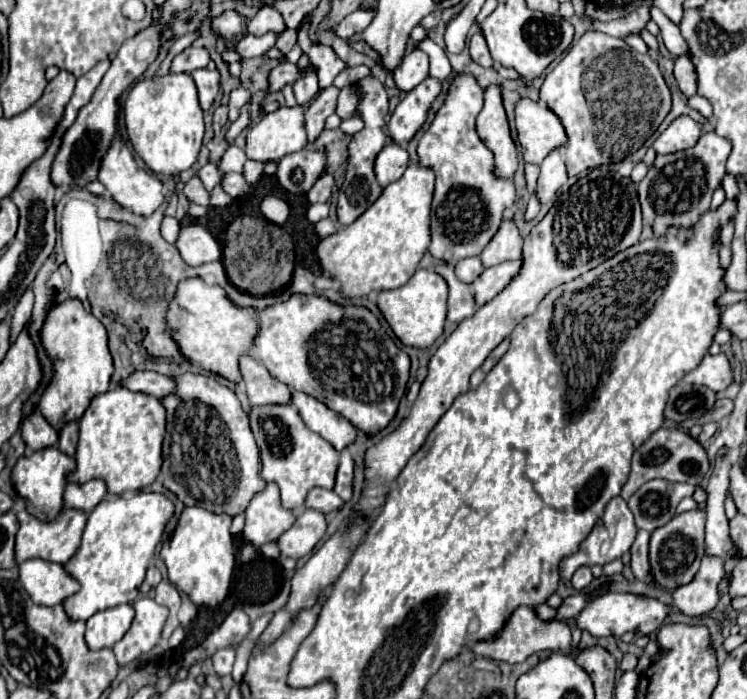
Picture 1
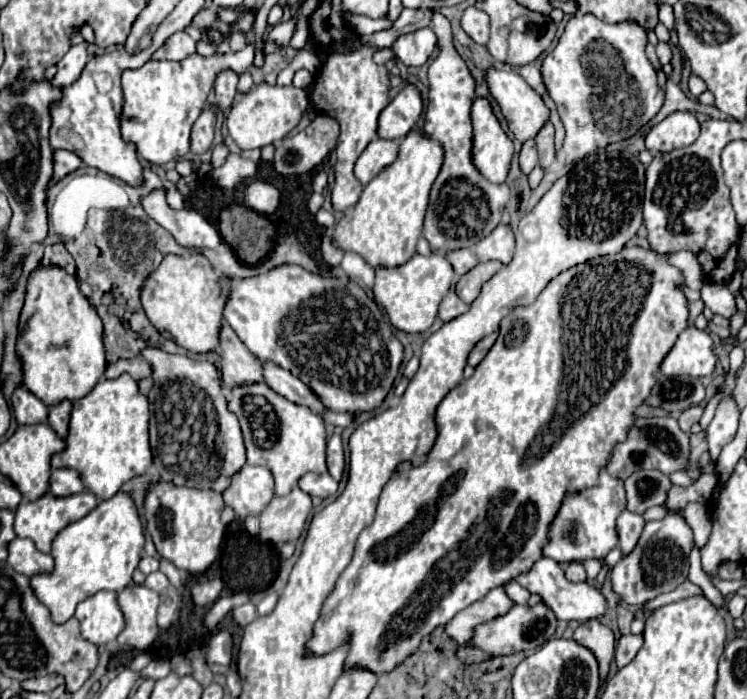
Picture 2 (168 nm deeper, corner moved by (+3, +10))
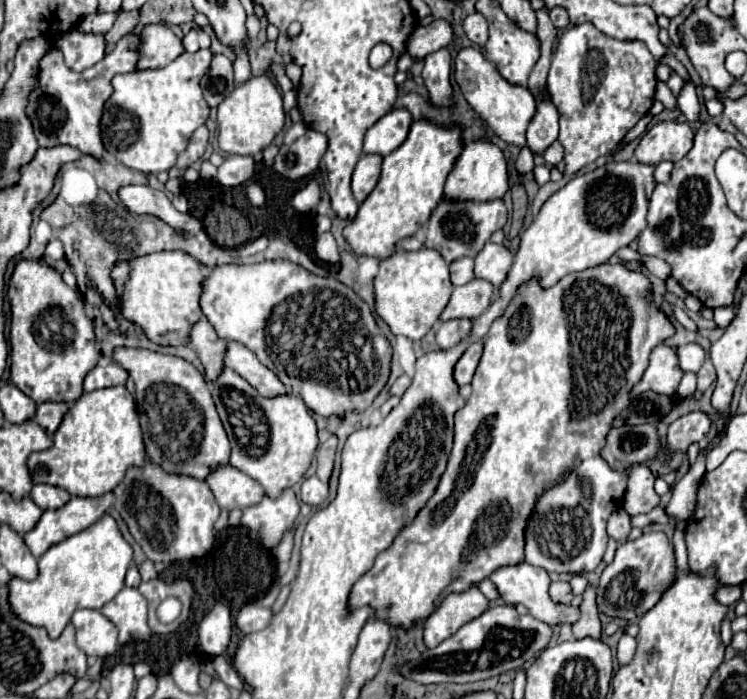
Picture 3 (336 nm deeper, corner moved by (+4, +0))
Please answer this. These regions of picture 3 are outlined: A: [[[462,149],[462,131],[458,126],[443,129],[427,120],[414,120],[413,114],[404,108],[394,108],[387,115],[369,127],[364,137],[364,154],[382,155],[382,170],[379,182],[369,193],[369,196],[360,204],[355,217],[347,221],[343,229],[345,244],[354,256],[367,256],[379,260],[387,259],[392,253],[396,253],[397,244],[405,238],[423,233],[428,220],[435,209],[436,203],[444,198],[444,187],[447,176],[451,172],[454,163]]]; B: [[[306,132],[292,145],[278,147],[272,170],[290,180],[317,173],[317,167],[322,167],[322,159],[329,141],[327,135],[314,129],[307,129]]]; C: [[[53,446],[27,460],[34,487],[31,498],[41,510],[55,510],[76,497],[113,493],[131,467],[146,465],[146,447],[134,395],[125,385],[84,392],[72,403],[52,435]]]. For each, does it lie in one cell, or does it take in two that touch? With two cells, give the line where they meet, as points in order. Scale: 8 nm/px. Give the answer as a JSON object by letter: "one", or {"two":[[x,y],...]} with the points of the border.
{"A":{"two":[[414,120],[403,142],[383,157]]},"B":"one","C":{"two":[[34,484],[47,482],[61,486],[72,495]]}}

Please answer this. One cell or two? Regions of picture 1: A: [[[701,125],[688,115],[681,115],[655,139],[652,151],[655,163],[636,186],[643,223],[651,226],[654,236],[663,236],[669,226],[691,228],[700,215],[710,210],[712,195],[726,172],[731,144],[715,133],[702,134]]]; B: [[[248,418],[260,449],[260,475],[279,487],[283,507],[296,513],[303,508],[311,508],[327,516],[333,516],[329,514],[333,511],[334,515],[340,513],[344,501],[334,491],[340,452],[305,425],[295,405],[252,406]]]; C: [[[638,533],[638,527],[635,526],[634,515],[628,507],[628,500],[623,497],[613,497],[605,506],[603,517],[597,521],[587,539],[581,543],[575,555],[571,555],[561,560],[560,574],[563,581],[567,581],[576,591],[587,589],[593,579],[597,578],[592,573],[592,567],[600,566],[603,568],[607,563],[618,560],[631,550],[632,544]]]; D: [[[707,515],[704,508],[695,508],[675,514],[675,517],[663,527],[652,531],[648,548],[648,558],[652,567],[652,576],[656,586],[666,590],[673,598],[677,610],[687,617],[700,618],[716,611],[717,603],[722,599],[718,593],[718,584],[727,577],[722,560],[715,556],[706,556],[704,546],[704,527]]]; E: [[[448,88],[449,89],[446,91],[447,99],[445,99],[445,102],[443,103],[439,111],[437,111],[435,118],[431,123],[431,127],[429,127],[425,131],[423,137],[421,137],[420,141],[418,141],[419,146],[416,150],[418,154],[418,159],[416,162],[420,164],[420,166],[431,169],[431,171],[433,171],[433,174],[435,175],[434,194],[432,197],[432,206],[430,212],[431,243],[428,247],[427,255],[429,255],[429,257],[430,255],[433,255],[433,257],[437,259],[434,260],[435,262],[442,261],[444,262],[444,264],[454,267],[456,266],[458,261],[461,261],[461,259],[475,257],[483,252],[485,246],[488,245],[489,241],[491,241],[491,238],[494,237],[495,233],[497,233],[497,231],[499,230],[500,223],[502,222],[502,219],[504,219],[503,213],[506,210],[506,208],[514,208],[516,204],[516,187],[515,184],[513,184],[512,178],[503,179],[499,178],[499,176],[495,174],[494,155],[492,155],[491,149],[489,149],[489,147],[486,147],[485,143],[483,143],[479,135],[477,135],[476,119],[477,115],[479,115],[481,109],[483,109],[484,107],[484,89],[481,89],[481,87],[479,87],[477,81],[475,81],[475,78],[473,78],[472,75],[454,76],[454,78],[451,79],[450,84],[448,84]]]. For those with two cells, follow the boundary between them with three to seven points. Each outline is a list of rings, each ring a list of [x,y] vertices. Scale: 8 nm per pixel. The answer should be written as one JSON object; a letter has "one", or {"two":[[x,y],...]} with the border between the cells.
{"A":{"two":[[702,134],[696,143],[689,148],[667,154],[655,154]]},"B":{"two":[[333,490],[315,486],[304,498],[304,507]]},"C":{"two":[[591,568],[587,565],[579,566],[572,573],[568,582]]},"D":{"two":[[705,556],[688,582],[666,590]]},"E":"one"}

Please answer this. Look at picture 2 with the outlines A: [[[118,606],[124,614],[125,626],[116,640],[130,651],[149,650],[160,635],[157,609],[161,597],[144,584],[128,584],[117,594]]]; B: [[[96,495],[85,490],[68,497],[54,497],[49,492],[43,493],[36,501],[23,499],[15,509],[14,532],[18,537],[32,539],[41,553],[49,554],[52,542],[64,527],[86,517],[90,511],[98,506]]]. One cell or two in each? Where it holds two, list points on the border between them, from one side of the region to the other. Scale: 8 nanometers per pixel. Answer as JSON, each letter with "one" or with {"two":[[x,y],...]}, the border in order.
{"A":"one","B":"one"}

